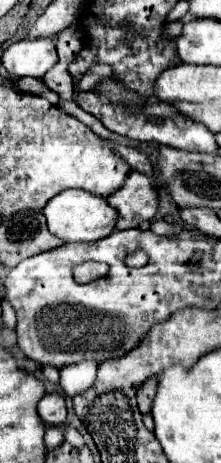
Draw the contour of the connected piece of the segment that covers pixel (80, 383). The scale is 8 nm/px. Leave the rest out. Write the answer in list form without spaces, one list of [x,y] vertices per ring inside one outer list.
[[[84,360],[78,364],[68,364],[60,370],[60,388],[66,396],[74,398],[88,388],[92,388],[96,380],[96,362],[94,360]]]

